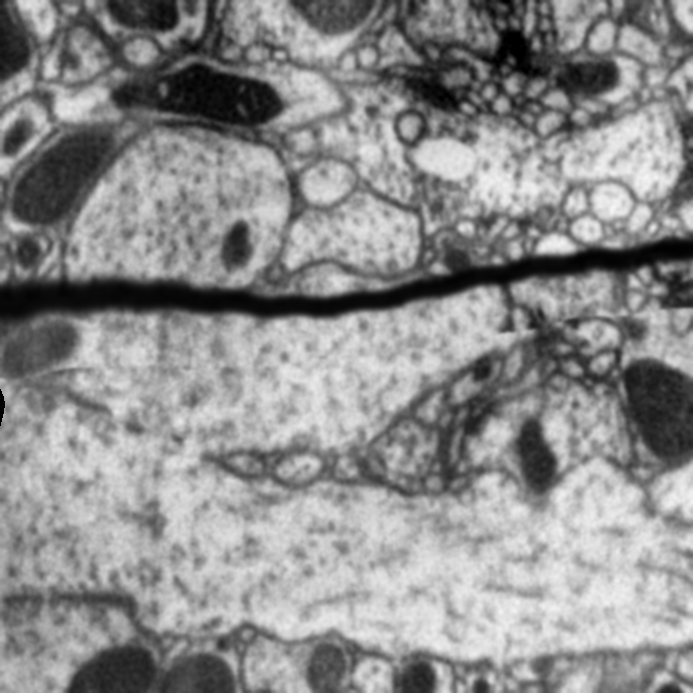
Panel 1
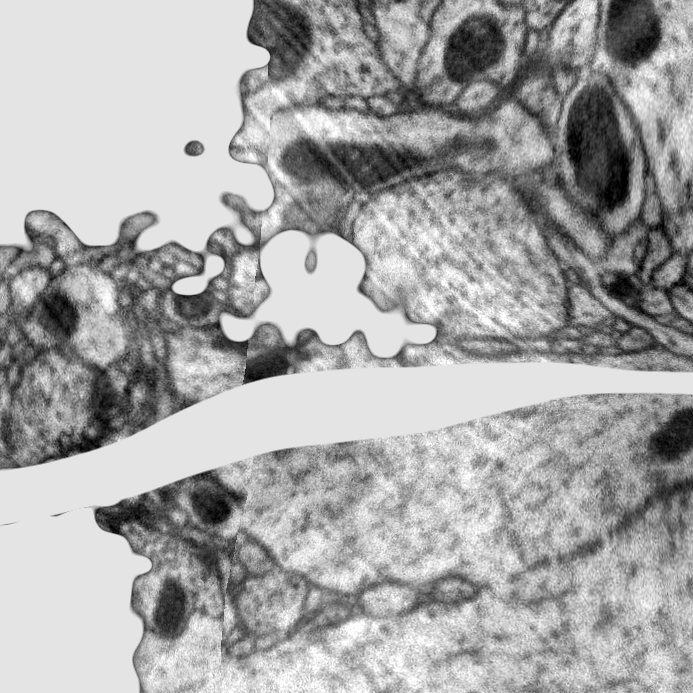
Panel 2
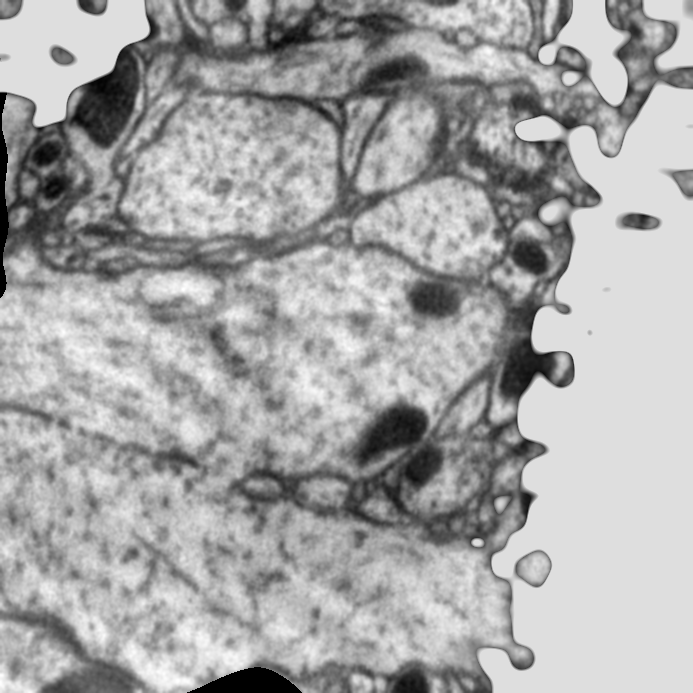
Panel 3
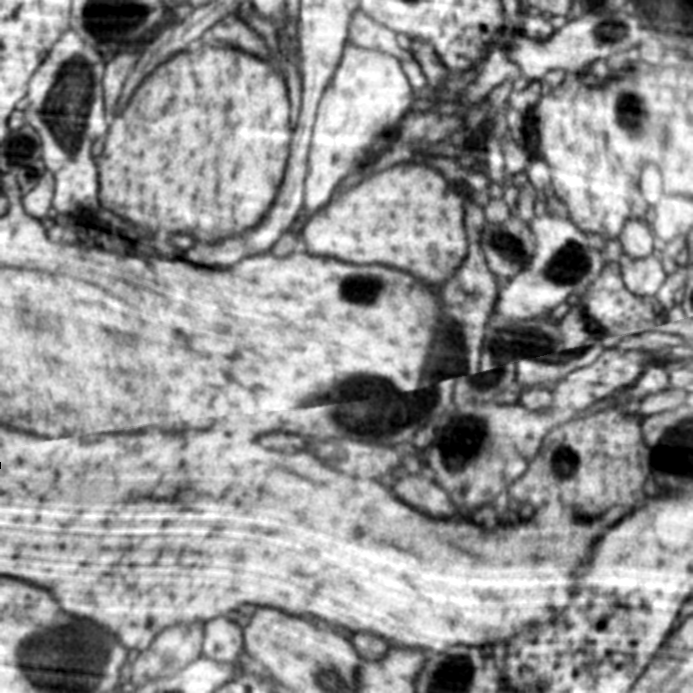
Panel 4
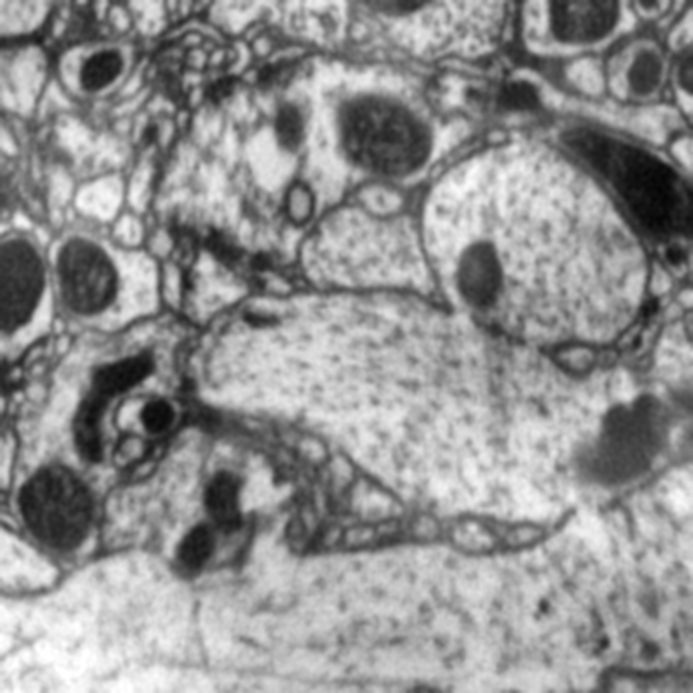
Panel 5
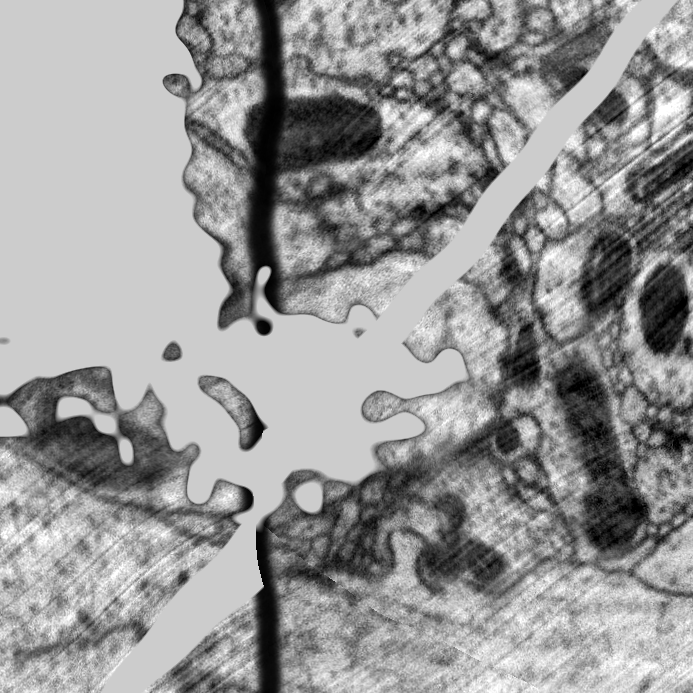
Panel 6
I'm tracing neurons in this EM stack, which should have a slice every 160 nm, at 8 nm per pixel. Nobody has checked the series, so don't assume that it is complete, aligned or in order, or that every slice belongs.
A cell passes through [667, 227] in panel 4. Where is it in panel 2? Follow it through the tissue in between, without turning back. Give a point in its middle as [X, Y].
[0, 252]

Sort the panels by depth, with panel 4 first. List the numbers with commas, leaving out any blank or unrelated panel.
4, 3, 2, 1, 5, 6

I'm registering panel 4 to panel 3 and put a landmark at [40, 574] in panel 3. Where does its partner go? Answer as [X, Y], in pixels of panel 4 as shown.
[54, 543]

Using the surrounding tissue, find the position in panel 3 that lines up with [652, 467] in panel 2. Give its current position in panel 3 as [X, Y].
[65, 394]

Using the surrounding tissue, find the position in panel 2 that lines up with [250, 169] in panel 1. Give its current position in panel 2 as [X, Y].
[378, 229]

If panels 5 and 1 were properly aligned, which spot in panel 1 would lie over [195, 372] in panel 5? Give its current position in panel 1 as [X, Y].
[517, 310]

